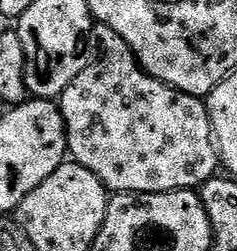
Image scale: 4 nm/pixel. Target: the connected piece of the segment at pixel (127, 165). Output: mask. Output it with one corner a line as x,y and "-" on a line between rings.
104,29
101,38
101,49
98,51
95,61
89,64
89,68
85,68
85,72
81,72
81,76
77,76
77,80
73,80
73,84
69,84
69,88
65,88
63,97
58,99
57,102
59,111
63,114
63,123
67,129
68,155
77,164
89,168
89,172
93,172
93,176
97,176
97,180
101,180
101,184
107,187
108,191
117,194
160,194
161,192
173,192
174,190
202,188
210,178
216,177
221,166
219,148
215,144
215,133
211,127
211,117
207,111
206,101
202,98
195,98
192,94
181,92
169,84
149,76
144,72
142,66
136,62
135,54
129,48
129,44
125,44
125,40
121,40
121,36
117,36
117,32

